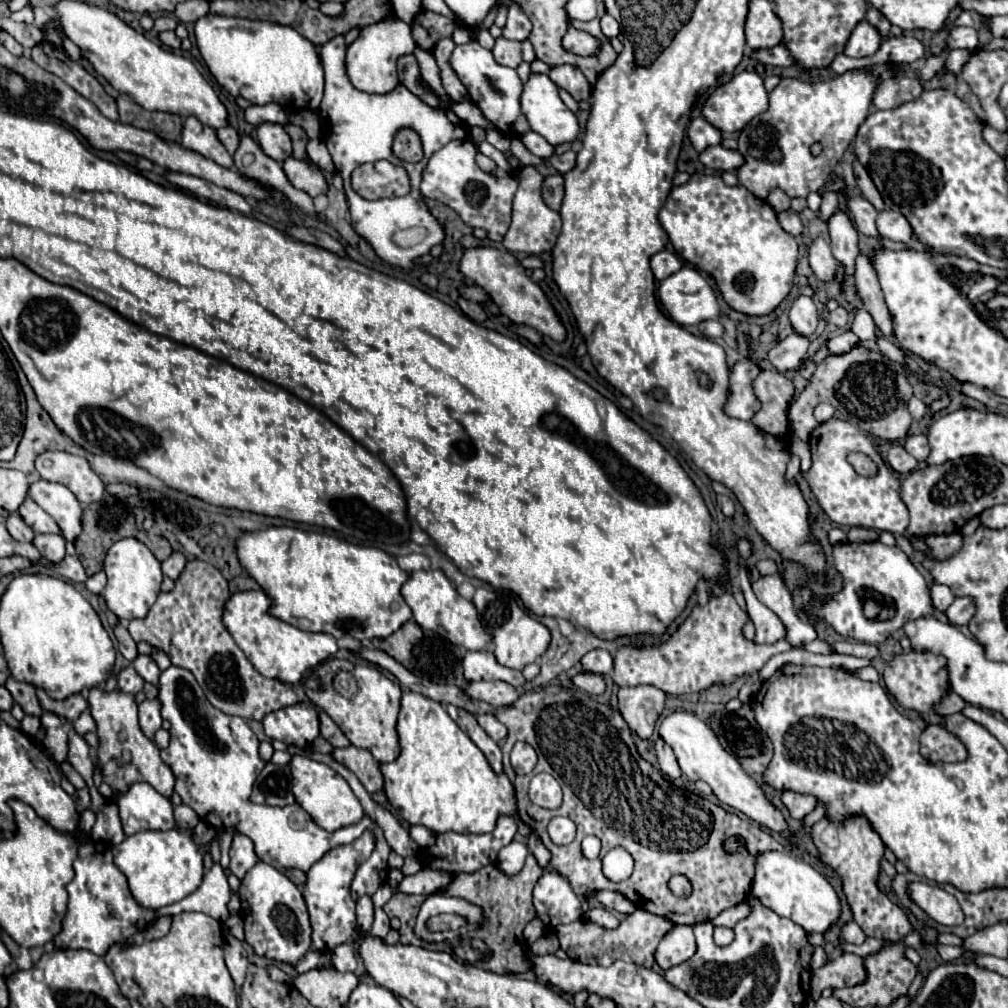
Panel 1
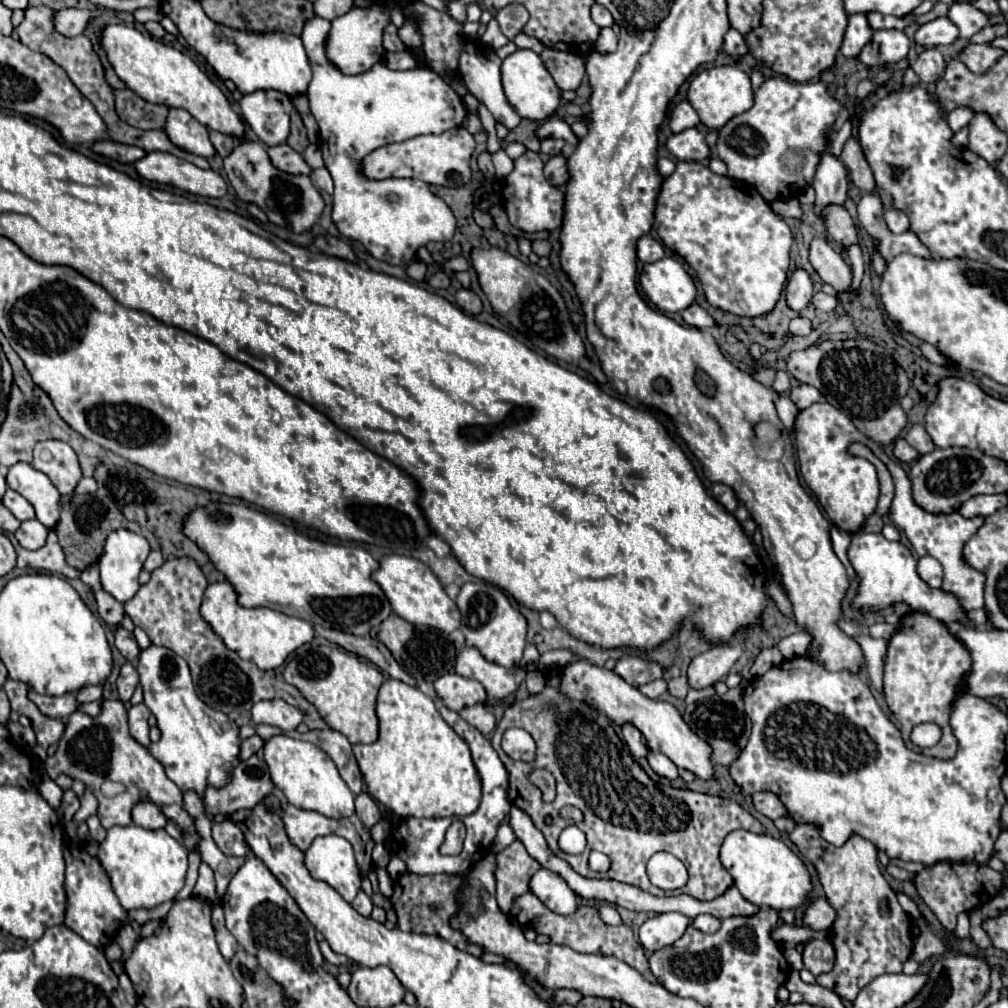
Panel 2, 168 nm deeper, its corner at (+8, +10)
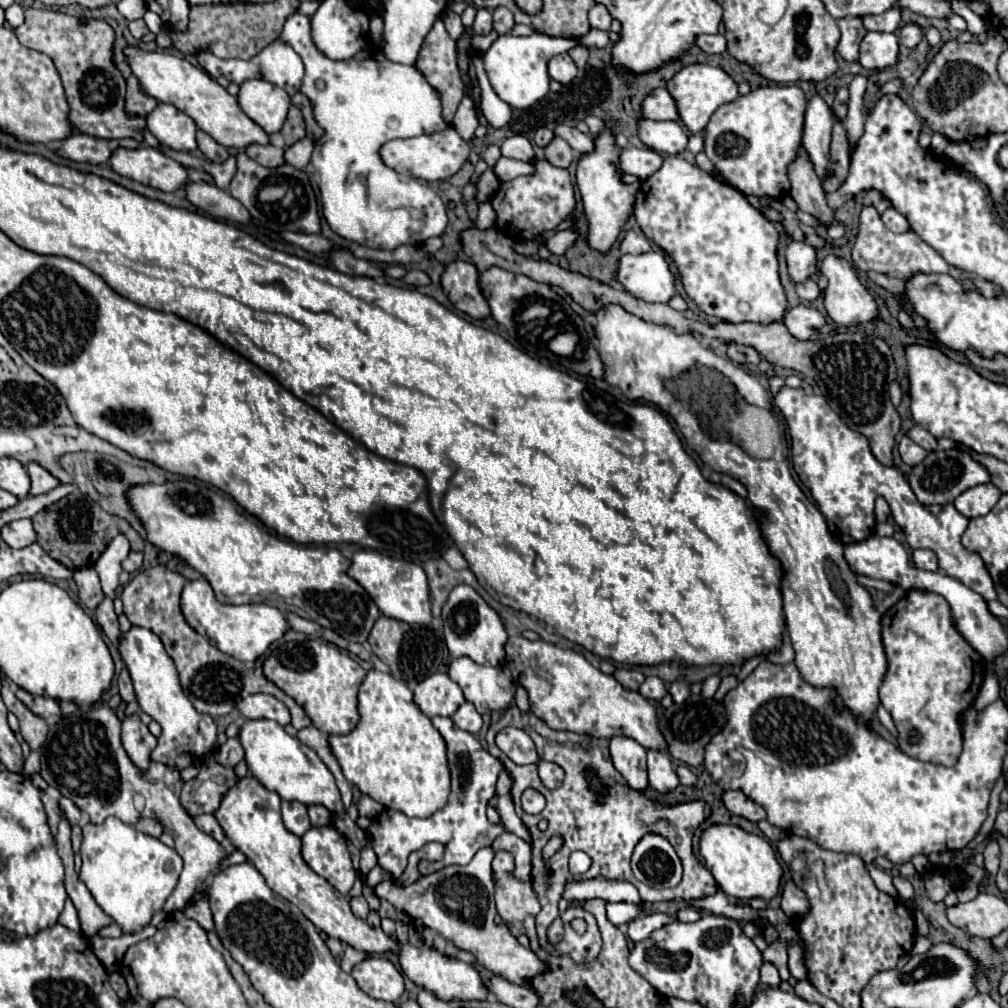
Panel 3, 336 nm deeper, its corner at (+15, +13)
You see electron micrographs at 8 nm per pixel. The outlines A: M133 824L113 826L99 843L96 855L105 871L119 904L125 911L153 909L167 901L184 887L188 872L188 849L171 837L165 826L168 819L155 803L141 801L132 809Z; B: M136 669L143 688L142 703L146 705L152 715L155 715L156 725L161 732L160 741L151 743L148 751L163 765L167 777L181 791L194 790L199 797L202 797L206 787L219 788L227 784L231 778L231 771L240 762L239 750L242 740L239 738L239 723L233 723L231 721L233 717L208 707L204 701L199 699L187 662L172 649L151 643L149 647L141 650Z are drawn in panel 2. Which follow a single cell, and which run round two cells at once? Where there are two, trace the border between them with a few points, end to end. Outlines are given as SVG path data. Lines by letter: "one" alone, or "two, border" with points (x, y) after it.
A: two, border (133, 824), (149, 829), (164, 828)
B: one

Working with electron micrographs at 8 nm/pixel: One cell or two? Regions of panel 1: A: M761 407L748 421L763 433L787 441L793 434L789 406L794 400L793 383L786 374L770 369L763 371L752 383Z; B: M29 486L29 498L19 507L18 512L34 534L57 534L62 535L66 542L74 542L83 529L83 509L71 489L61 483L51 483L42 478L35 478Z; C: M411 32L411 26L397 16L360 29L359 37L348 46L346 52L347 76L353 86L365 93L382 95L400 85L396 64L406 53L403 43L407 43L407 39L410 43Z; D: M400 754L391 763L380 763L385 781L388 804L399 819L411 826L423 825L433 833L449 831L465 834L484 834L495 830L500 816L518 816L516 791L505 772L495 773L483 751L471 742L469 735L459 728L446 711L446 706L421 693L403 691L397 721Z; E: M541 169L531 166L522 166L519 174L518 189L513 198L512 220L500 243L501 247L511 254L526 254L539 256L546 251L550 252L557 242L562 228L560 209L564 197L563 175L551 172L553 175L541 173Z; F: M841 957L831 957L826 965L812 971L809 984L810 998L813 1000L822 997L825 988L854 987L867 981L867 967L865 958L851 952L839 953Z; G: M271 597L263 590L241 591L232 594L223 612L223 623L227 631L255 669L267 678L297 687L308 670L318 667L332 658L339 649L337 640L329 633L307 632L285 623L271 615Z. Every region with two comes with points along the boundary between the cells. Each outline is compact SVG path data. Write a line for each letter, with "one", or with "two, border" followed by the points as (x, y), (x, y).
A: one
B: two, border (29, 497), (51, 517), (58, 525), (61, 533)
C: one
D: one
E: two, border (544, 175), (540, 189), (541, 198), (553, 210), (559, 212)
F: one
G: one

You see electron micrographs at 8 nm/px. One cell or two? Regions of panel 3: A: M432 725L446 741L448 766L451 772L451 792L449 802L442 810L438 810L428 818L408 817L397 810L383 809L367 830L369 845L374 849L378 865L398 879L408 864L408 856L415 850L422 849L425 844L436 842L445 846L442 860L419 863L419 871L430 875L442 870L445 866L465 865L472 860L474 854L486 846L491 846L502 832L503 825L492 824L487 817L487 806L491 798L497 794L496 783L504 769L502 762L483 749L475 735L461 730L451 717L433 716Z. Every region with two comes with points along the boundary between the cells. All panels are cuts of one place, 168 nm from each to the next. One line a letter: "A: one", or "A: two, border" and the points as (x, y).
A: one

